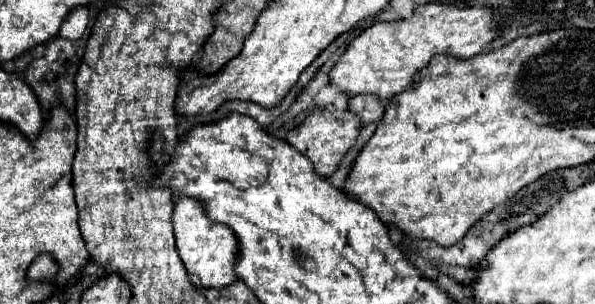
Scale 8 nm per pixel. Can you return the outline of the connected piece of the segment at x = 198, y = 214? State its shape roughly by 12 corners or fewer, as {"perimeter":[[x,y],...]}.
{"perimeter":[[192,198],[174,202],[178,254],[202,288],[236,280],[238,242]]}

